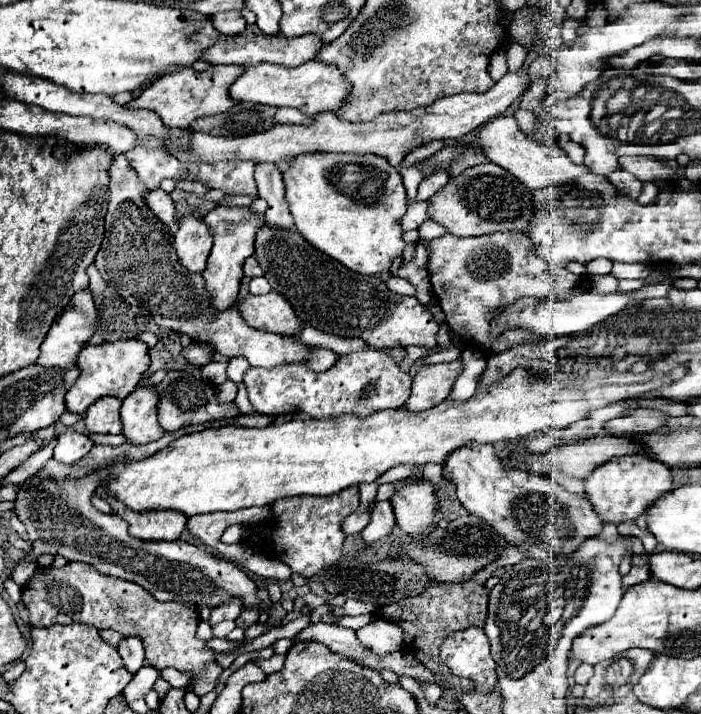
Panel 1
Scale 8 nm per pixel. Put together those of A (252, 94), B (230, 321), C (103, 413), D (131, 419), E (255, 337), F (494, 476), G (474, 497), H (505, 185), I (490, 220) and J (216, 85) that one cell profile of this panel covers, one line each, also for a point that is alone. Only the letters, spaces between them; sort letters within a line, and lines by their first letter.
A
B E
C
D
F G
H I
J

